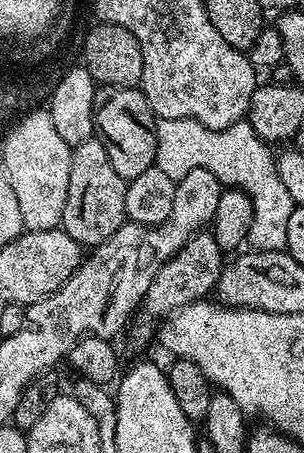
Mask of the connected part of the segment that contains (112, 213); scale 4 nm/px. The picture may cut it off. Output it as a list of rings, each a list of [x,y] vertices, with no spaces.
[[[92,138],[74,145],[71,149],[71,165],[69,166],[69,194],[65,198],[65,210],[63,211],[62,229],[69,234],[69,238],[76,240],[80,246],[98,246],[105,243],[127,220],[125,210],[125,194],[128,181],[113,170],[113,162],[109,162],[109,154],[105,150],[103,141]]]

